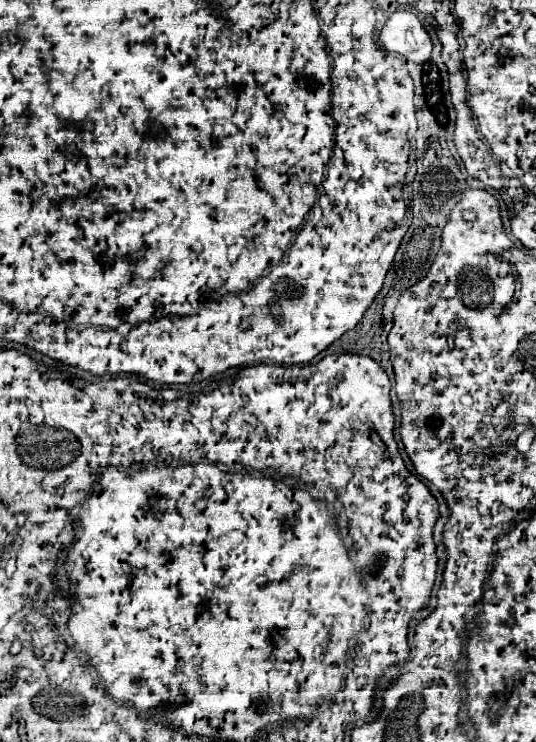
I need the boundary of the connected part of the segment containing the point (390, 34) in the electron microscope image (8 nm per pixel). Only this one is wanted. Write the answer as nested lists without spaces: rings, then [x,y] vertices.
[[[397,10],[389,16],[381,30],[379,42],[387,52],[401,54],[407,60],[415,60],[419,64],[429,60],[433,48],[423,22],[415,12],[409,10]]]

